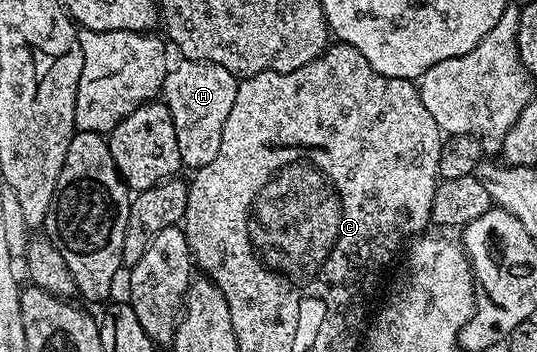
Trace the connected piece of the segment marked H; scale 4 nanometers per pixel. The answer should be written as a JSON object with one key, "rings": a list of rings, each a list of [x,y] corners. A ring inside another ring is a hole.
{"rings":[[[184,59],[179,63],[181,65],[173,64],[168,70],[168,78],[164,80],[162,100],[174,119],[174,135],[178,135],[178,155],[181,166],[188,168],[189,165],[189,170],[195,171],[206,167],[206,163],[211,163],[214,155],[218,155],[218,146],[222,144],[222,127],[226,127],[230,107],[234,107],[238,78],[230,71],[226,71],[226,67],[211,65],[209,61]]]}

